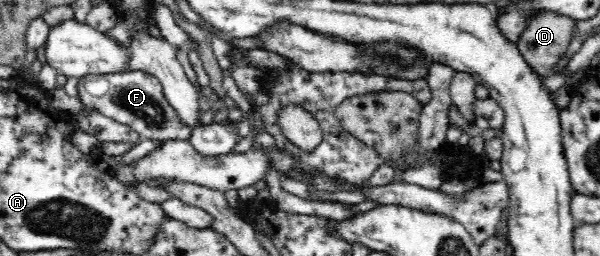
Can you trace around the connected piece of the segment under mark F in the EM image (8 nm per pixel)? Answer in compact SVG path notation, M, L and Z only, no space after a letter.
M143 70L117 72L117 74L87 74L79 78L78 98L87 107L93 107L121 124L128 124L143 139L181 140L190 142L195 127L181 119L179 111L167 101L161 81Z

